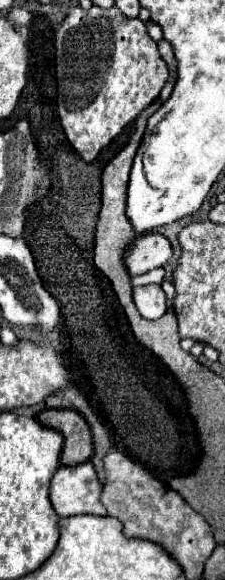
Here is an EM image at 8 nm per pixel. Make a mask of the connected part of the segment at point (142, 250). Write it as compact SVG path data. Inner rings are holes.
M147 233L145 237L137 237L135 243L131 245L129 253L125 255L125 263L127 263L127 269L131 275L143 275L151 269L157 269L157 267L163 267L169 259L173 257L173 247L171 247L171 241L161 235L161 233Z

